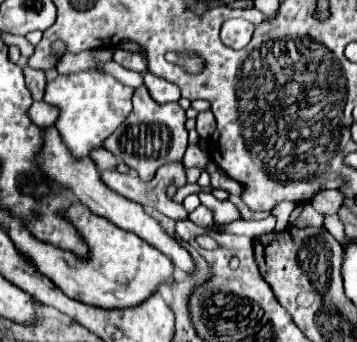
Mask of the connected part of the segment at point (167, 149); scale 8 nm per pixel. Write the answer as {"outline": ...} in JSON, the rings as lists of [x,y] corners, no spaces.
{"outline":[[[140,87],[134,91],[132,97],[132,113],[126,117],[126,121],[106,139],[104,147],[124,161],[130,169],[138,173],[142,181],[152,181],[156,175],[156,169],[168,161],[180,161],[186,147],[188,147],[188,129],[186,129],[186,113],[178,103],[156,103],[146,87]]]}

